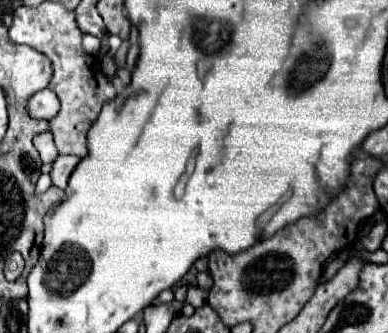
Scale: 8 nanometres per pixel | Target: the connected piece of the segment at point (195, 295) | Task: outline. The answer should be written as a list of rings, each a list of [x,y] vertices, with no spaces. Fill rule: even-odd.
[[[190,286],[188,294],[186,294],[186,304],[200,304],[200,306],[204,306],[206,304],[206,296],[208,294],[204,290],[200,290],[196,286]]]

